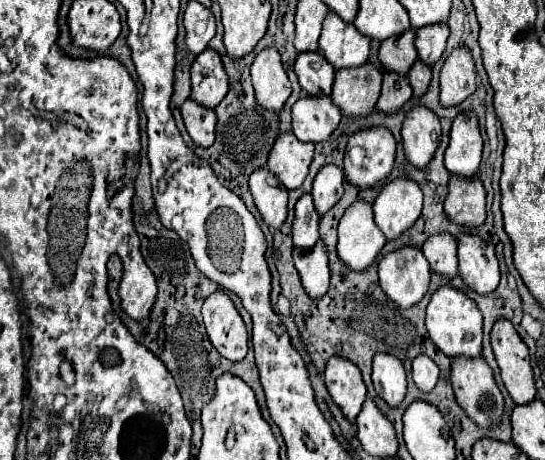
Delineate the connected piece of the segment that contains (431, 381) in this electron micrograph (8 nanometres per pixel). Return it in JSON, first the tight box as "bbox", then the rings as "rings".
{"bbox":[412,356,440,392],"rings":[[[416,356],[412,362],[412,378],[420,390],[430,392],[440,378],[440,370],[428,356]]]}

